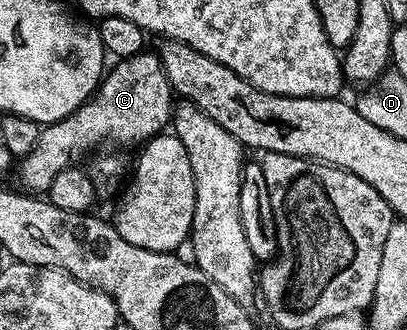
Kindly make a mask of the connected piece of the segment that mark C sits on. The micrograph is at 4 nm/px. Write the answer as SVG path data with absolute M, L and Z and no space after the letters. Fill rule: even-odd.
M143 51L115 60L113 64L89 101L72 115L60 119L55 125L45 126L39 132L36 147L32 147L30 154L20 161L23 190L34 195L45 194L53 177L71 163L77 162L74 160L84 156L89 149L105 141L138 147L150 138L159 136L165 130L162 128L171 124L176 108L176 94L164 75L157 52Z

